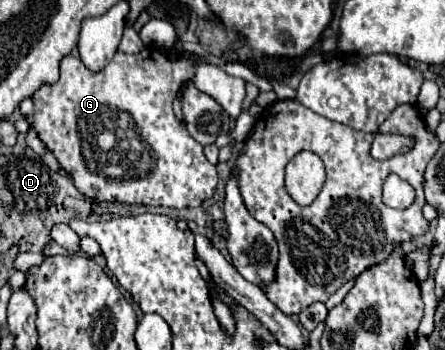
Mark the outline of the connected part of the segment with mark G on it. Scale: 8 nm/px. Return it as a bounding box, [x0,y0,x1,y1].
[33,47,217,207]

